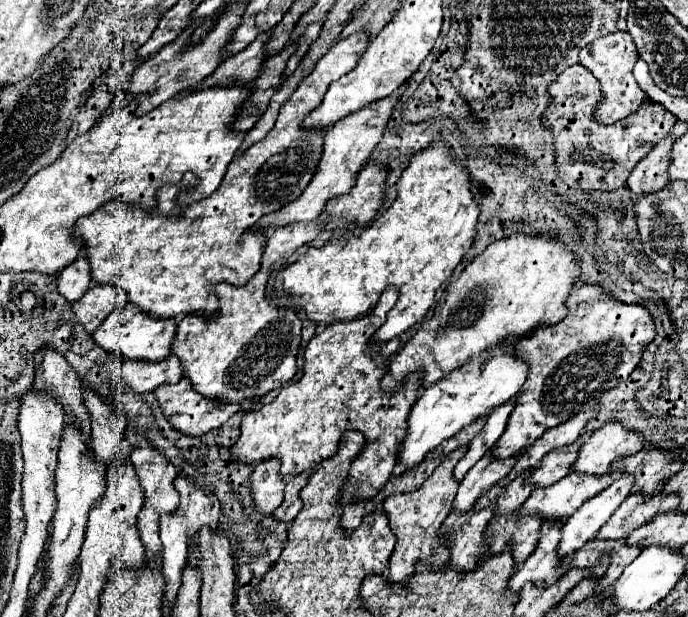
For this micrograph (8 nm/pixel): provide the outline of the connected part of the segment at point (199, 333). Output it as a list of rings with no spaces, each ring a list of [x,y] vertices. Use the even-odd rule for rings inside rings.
[[[319,219],[319,223],[295,223],[295,227],[279,227],[279,231],[273,231],[269,235],[269,239],[273,239],[273,251],[263,255],[259,271],[247,285],[217,285],[217,295],[221,299],[219,319],[203,323],[203,319],[187,315],[187,319],[177,325],[171,353],[179,357],[183,377],[189,377],[193,391],[207,399],[223,397],[223,403],[241,403],[245,399],[263,397],[293,379],[297,373],[295,357],[301,343],[301,321],[293,309],[283,309],[265,301],[265,285],[269,275],[281,269],[295,249],[313,241],[323,225],[325,221]]]

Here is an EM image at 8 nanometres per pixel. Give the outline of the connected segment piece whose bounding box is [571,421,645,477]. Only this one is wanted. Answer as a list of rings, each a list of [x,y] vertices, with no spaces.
[[[611,421],[603,425],[603,429],[597,429],[583,443],[571,471],[597,475],[597,477],[605,475],[613,461],[629,457],[635,451],[641,451],[643,445],[645,441],[639,433],[627,431],[623,425]]]

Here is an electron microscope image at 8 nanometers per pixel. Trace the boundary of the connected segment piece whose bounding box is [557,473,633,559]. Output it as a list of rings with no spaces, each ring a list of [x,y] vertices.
[[[623,473],[613,485],[587,499],[561,527],[561,541],[557,545],[557,557],[563,559],[577,549],[581,549],[587,541],[595,537],[595,531],[611,517],[611,513],[623,503],[623,499],[631,493],[633,477]]]

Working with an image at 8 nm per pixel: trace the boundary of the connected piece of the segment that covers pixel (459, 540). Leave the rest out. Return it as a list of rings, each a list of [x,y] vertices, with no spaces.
[[[493,507],[483,511],[467,511],[463,515],[455,515],[455,511],[443,521],[445,533],[451,537],[451,555],[449,565],[459,573],[469,573],[477,567],[479,557],[483,555],[483,533],[487,523],[493,517]]]

